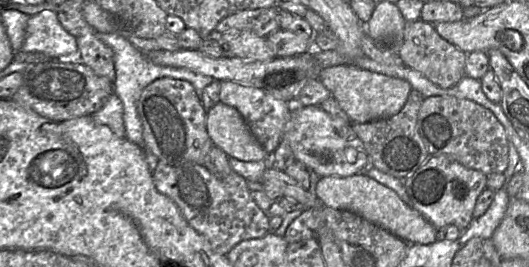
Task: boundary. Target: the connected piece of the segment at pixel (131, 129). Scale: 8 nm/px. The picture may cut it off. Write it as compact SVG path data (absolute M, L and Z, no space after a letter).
M101 33L98 37L113 50L113 59L115 66L115 79L113 82L113 93L117 95L124 108L123 119L126 136L129 141L139 145L144 149L143 126L137 112L137 102L142 94L143 89L159 78L169 77L178 80L185 80L191 83L201 99L203 89L215 81L214 78L203 74L195 73L186 68L175 68L160 66L154 64L146 56L146 53L134 46L124 33Z

